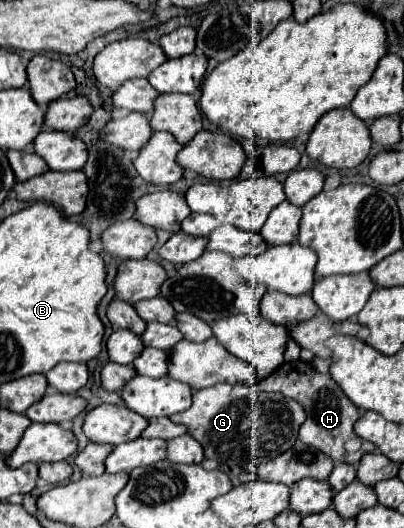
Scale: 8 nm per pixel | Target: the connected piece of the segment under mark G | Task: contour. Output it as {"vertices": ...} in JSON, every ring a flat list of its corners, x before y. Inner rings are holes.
{"vertices":[[218,383,214,387,198,389,192,395,192,407,188,411,176,413,172,417,156,417,148,421,148,427,140,437,144,439,174,439,190,431,194,439,204,447,206,459,226,461,250,461,258,457,268,457,272,453,284,453,296,443,298,427,306,419,302,405,280,393,264,393,246,385],[182,423,182,425,176,425],[186,427,188,429,186,429]]}

